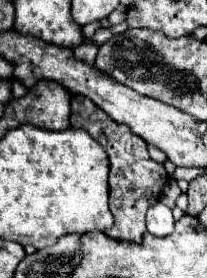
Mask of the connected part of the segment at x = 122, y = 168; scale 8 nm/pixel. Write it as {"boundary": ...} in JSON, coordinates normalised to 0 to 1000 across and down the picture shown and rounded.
{"boundary":[[[353,342],[343,356],[343,457],[391,457],[430,471],[507,529],[536,579],[527,752],[556,781],[556,802],[507,845],[565,867],[671,874],[700,838],[700,759],[768,716],[778,680],[816,651],[797,601],[720,565],[710,514],[671,486],[633,478],[604,450],[536,435],[517,406],[498,406],[440,356],[401,342]]]}

